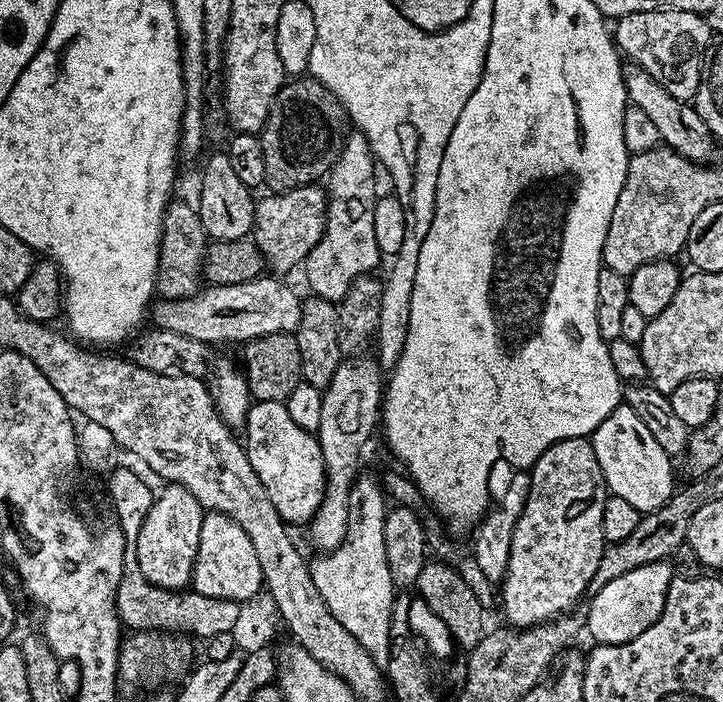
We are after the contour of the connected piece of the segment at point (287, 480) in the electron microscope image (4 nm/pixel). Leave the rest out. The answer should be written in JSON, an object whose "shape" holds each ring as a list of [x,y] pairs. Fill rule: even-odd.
{"shape":[[[278,400],[255,401],[248,410],[244,434],[246,434],[245,452],[250,460],[250,466],[265,487],[270,502],[273,503],[284,523],[289,526],[311,523],[325,496],[325,458],[322,457],[320,441],[313,433],[302,430],[291,417],[287,405]]]}

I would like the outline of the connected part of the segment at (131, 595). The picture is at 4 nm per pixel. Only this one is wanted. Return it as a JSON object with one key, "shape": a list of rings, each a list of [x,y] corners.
{"shape":[[[126,546],[123,550],[123,574],[116,591],[116,612],[121,623],[131,631],[180,631],[207,640],[217,634],[232,632],[240,605],[239,601],[210,598],[195,590],[156,587],[141,573],[136,548]]]}

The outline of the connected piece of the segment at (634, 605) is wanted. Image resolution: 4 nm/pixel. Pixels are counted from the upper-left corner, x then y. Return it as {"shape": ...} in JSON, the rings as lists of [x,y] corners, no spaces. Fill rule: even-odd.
{"shape":[[[659,560],[606,582],[606,586],[591,597],[592,605],[586,611],[586,632],[593,636],[596,644],[625,644],[638,638],[638,634],[662,614],[673,575],[673,565],[668,560]]]}

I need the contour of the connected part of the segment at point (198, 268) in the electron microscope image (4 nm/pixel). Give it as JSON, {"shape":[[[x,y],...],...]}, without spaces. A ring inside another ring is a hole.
{"shape":[[[173,198],[162,218],[162,238],[156,271],[156,292],[165,300],[181,300],[195,296],[204,280],[204,256],[208,252],[210,238],[202,226],[202,218],[195,207],[184,200]]]}

